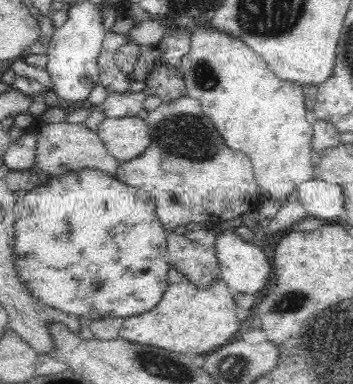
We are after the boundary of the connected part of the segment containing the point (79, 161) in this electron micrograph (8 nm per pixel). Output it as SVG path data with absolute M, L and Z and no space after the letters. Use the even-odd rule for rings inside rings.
M49 122L40 128L34 162L36 170L58 177L83 169L99 169L116 178L120 164L121 162L109 154L98 133L89 129L83 122Z

